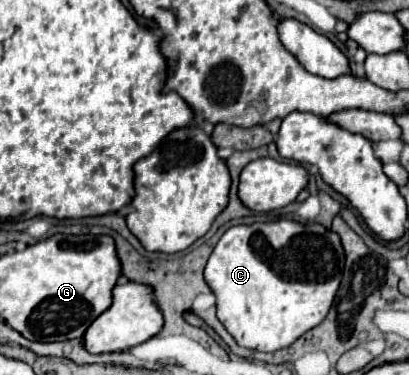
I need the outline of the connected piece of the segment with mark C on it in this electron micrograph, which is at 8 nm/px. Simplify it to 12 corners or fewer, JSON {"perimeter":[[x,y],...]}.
{"perimeter":[[318,222],[228,228],[218,318],[276,352],[326,318],[344,248]]}

